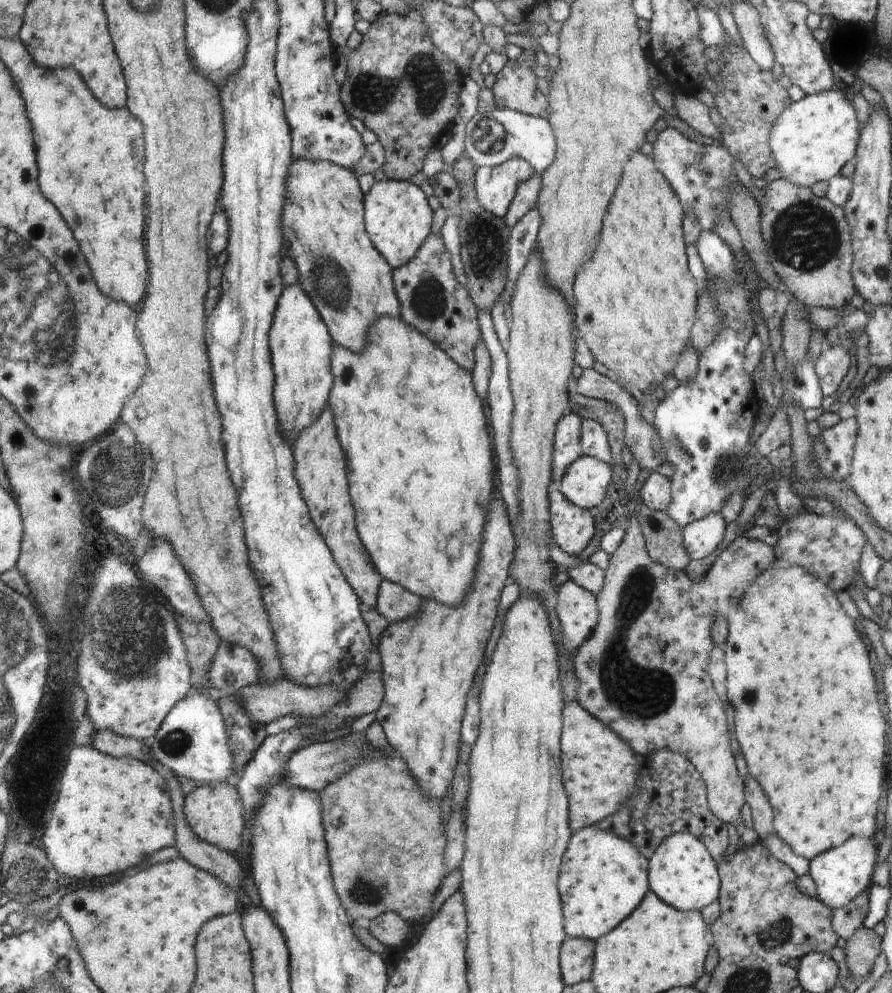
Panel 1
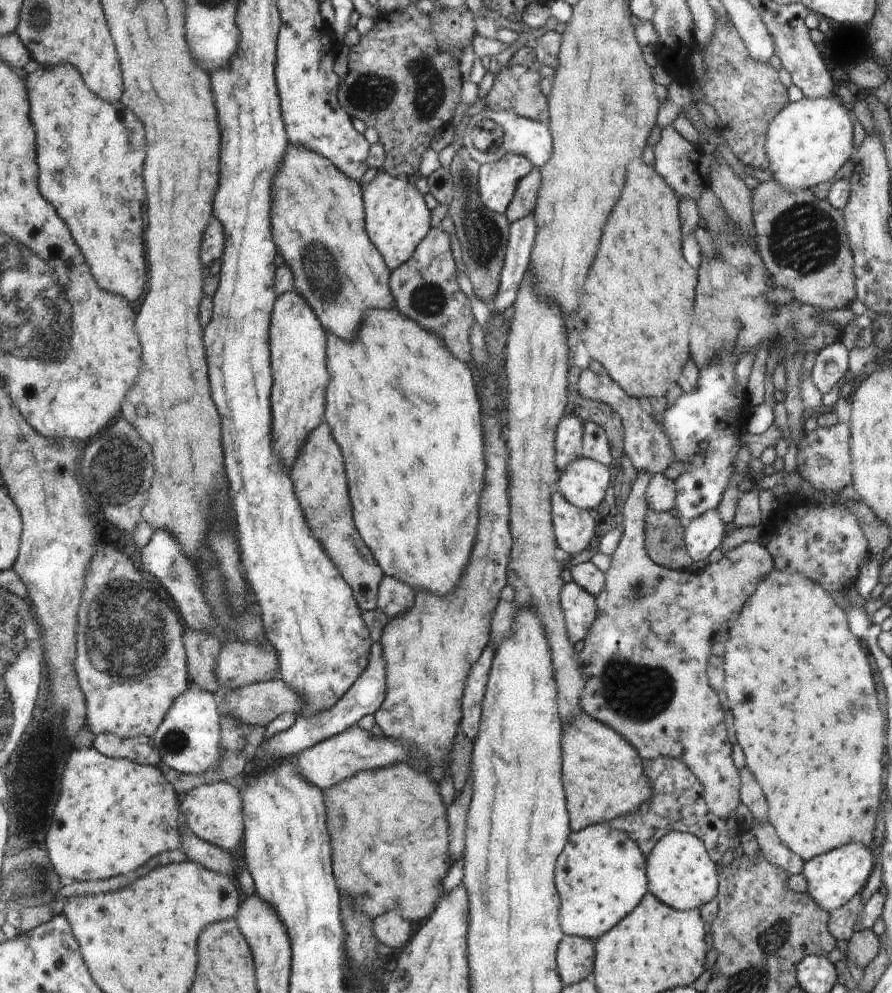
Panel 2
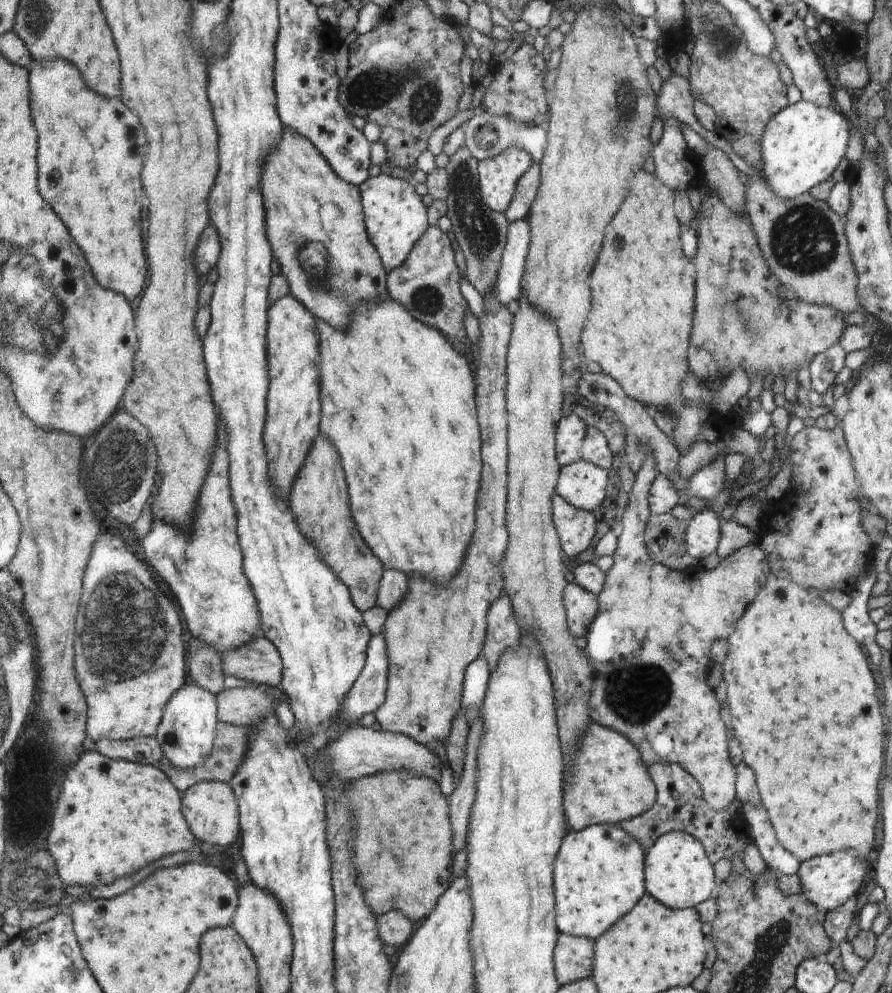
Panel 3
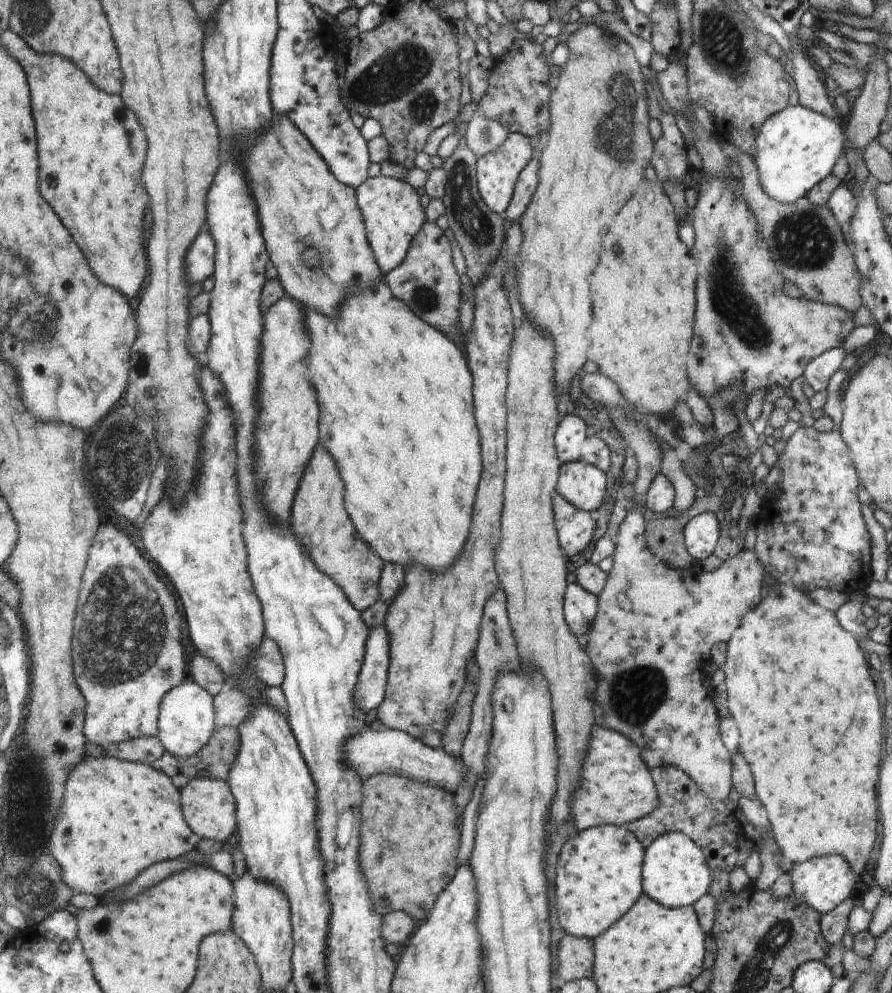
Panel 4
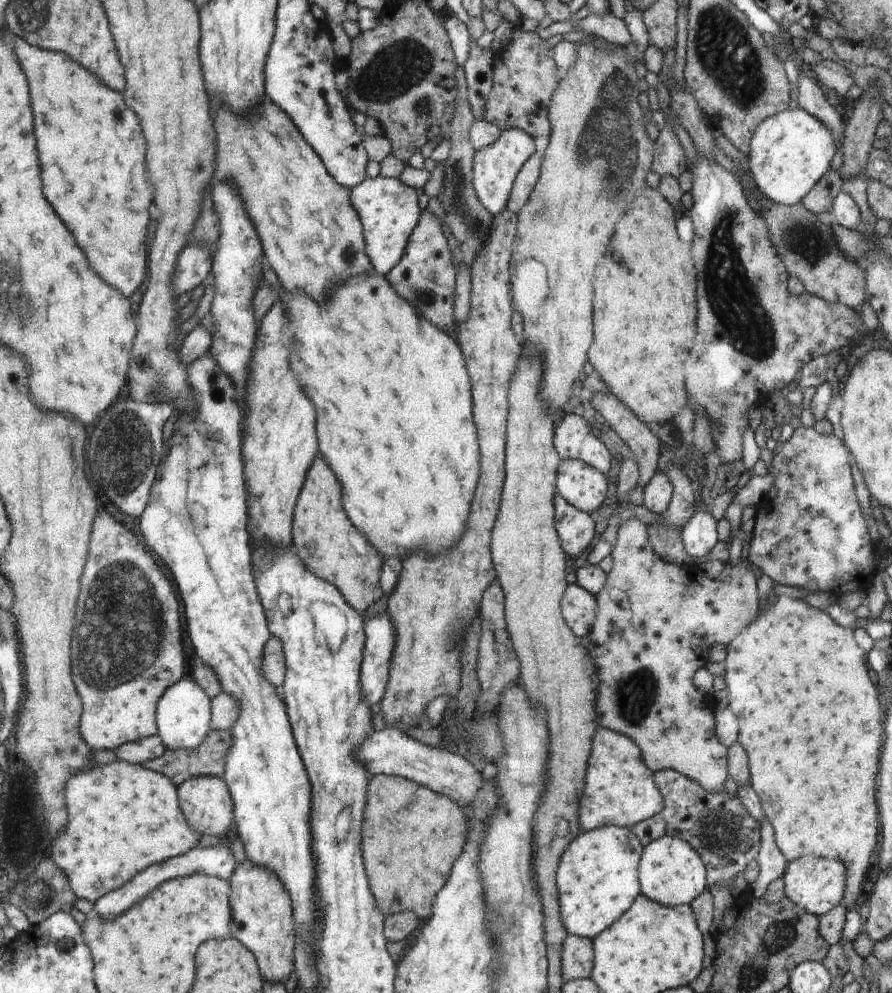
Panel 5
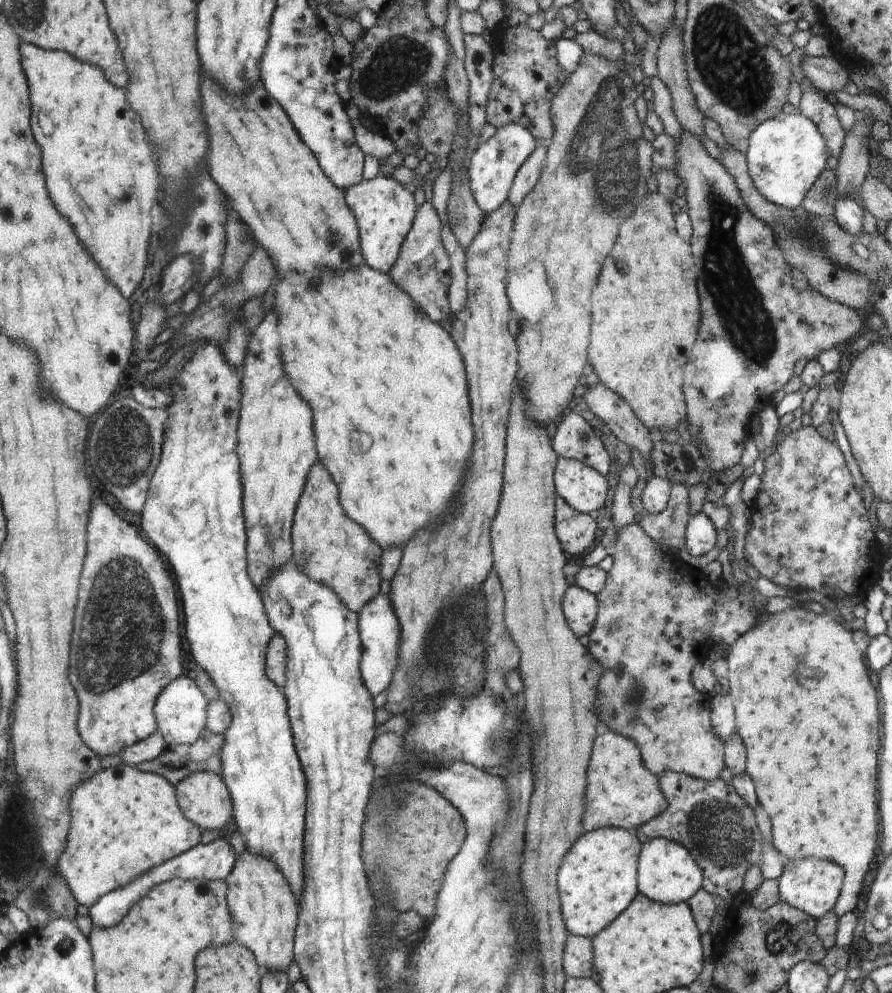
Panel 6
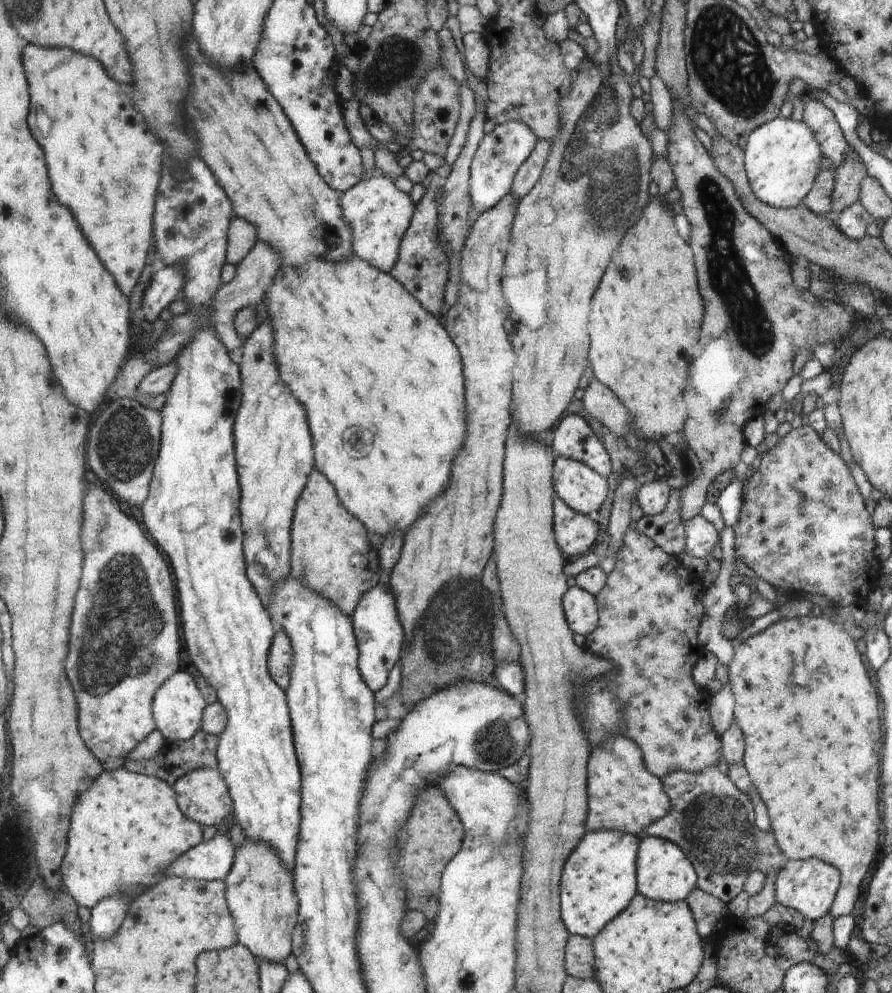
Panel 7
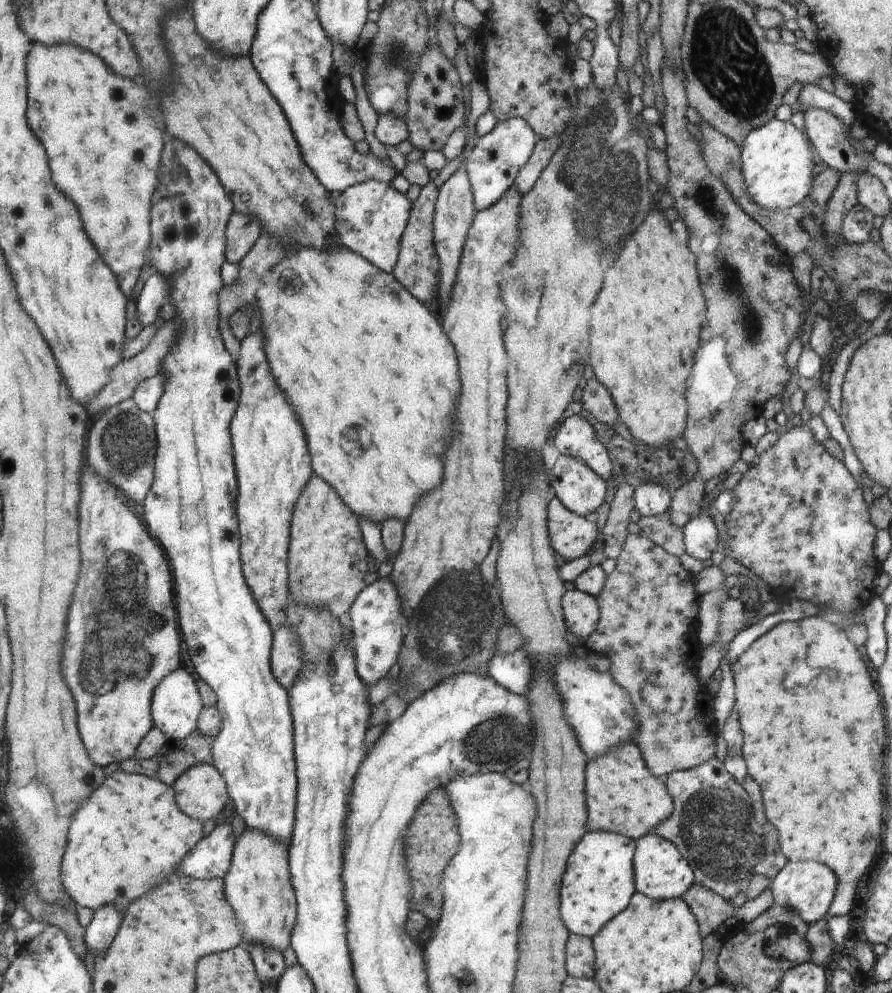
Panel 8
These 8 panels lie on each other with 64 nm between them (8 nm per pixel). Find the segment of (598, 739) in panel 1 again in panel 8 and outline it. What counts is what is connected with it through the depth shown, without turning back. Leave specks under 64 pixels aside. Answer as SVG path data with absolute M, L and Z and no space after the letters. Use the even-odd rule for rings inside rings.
M634 742L624 744L620 748L612 748L612 752L608 752L606 756L592 760L592 764L587 763L586 795L587 808L590 813L586 826L588 831L608 831L632 837L632 840L637 841L648 832L654 831L664 820L670 819L675 810L674 798L671 796L665 780L656 777L647 768L642 750Z

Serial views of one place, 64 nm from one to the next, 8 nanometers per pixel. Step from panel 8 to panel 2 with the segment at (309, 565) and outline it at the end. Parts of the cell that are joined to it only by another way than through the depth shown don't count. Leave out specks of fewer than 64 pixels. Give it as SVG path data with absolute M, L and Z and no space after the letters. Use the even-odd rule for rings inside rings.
M322 422L321 426L312 432L311 438L303 448L303 454L296 459L295 467L289 474L294 482L296 496L299 497L300 508L303 508L304 516L307 517L307 523L320 544L327 549L332 564L336 565L343 579L354 589L359 607L362 611L376 609L378 584L383 582L382 578L386 576L355 527L344 458L326 422Z

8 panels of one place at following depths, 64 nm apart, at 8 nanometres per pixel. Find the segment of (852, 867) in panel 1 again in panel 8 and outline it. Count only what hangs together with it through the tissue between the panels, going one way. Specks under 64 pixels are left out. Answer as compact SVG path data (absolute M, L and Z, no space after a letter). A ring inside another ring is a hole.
M787 861L780 872L771 879L770 892L774 904L792 909L792 912L797 912L803 917L806 924L811 925L827 917L838 886L838 877L827 864L820 864L820 861Z

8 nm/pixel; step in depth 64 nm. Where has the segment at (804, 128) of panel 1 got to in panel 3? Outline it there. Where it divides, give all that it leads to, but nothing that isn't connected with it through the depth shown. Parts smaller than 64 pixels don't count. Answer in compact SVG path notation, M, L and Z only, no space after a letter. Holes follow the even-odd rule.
M802 99L795 104L788 104L770 120L764 131L761 176L771 185L775 196L794 200L832 176L846 156L848 140L848 120L840 112Z

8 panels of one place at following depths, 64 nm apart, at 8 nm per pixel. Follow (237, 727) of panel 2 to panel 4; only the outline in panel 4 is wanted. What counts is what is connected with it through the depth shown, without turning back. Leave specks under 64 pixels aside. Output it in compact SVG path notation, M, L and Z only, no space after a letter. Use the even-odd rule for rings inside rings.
M222 727L217 728L215 735L212 736L212 742L208 744L207 748L196 754L190 756L188 760L180 760L174 754L167 752L160 760L154 762L153 767L168 773L172 777L175 784L180 788L186 788L188 782L198 778L212 778L214 780L228 781L230 778L232 766L236 762L236 758L240 754L240 746L242 746L242 738L240 738L239 728Z

